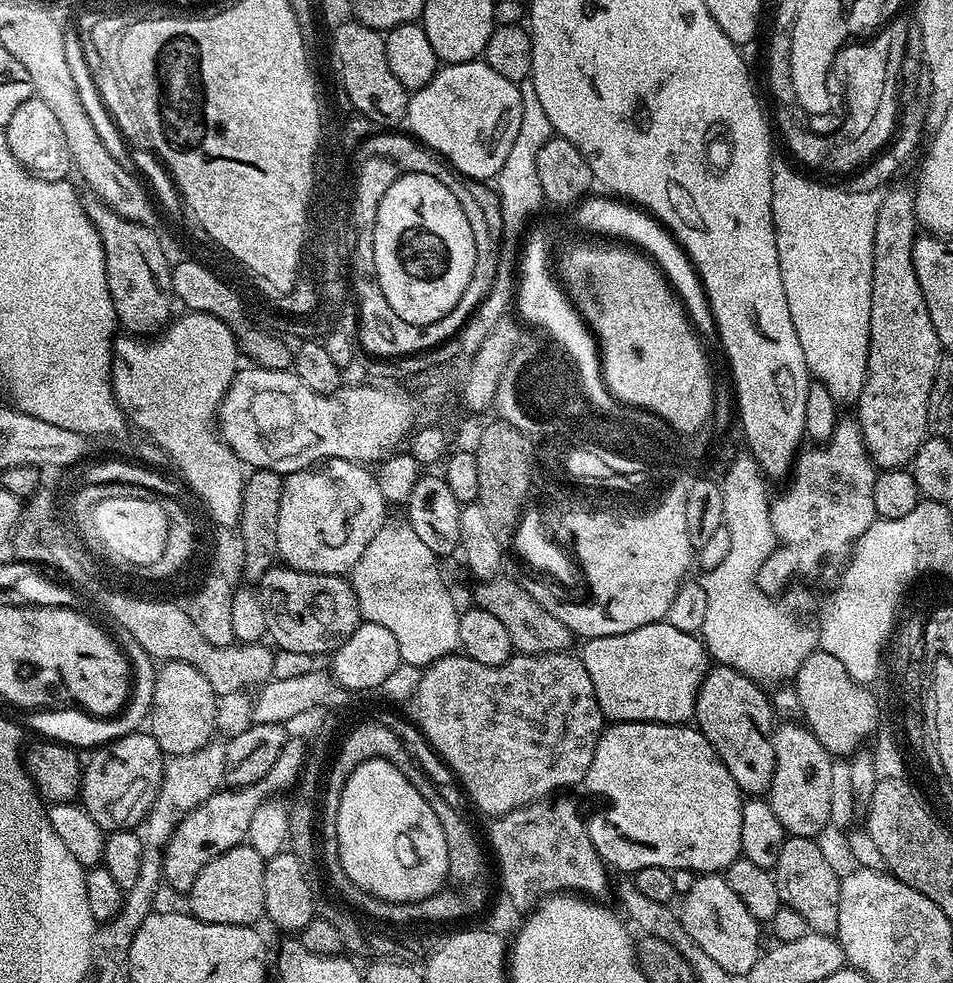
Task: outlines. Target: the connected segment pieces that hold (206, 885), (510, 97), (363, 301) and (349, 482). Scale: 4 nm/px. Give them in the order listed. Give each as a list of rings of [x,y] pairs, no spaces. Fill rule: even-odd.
[[[247,842],[236,844],[230,850],[218,854],[194,878],[192,889],[186,893],[187,911],[201,920],[204,924],[246,924],[255,925],[256,919],[264,916],[264,861]]]
[[[483,60],[443,65],[430,83],[411,93],[405,119],[406,124],[412,128],[411,133],[422,144],[444,157],[457,172],[469,179],[487,181],[500,172],[518,136],[522,120],[521,92],[515,81],[491,70]]]
[[[467,199],[463,209],[466,210],[470,230],[474,230],[474,242],[476,243],[474,274],[470,278],[470,286],[466,286],[466,290],[462,290],[462,298],[458,298],[458,306],[454,306],[454,310],[450,310],[450,314],[446,314],[446,318],[438,318],[438,322],[429,324],[405,322],[404,319],[398,318],[398,314],[394,314],[394,310],[390,310],[390,302],[386,302],[376,280],[358,278],[354,281],[356,304],[360,307],[360,312],[358,311],[358,327],[360,326],[360,332],[358,328],[358,344],[368,356],[373,358],[412,356],[416,353],[430,352],[432,348],[444,345],[461,331],[476,308],[490,294],[494,276],[500,265],[500,249],[490,238],[482,207],[476,201]]]
[[[322,460],[310,468],[289,472],[283,477],[281,502],[278,509],[277,557],[287,567],[299,572],[328,572],[344,576],[362,558],[362,550],[370,546],[370,538],[385,527],[386,501],[375,475],[355,460]]]

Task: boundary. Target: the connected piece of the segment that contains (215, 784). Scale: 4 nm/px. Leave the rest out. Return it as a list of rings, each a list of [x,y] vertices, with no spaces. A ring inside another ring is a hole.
[[[210,742],[190,754],[174,755],[165,759],[163,780],[150,810],[135,827],[139,842],[142,843],[142,861],[134,886],[127,889],[124,904],[114,919],[99,925],[94,937],[97,951],[104,954],[126,954],[129,944],[137,933],[137,928],[154,910],[154,898],[162,886],[164,876],[164,847],[168,844],[178,822],[208,797],[221,789],[225,760],[225,745]]]

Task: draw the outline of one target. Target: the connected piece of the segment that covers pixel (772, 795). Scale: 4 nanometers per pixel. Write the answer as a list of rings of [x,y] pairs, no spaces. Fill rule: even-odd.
[[[783,722],[775,725],[774,776],[772,787],[766,793],[769,806],[778,822],[782,822],[788,836],[819,837],[819,832],[832,816],[832,763],[833,757],[824,749],[822,742],[803,723]]]

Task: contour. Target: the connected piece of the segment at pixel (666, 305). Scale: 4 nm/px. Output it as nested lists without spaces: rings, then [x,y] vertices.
[[[565,247],[563,251],[564,253],[561,254],[560,261],[558,261],[558,267],[564,272],[564,280],[568,280],[568,285],[572,288],[572,296],[576,296],[576,304],[579,305],[579,309],[591,321],[596,333],[599,333],[599,337],[602,338],[607,385],[611,385],[620,399],[630,406],[649,410],[650,413],[659,416],[666,422],[674,422],[674,426],[678,426],[678,430],[683,432],[699,433],[709,423],[713,415],[715,396],[708,392],[708,377],[704,376],[704,361],[700,360],[699,345],[693,323],[686,318],[682,301],[672,293],[671,283],[660,284],[660,276],[656,276],[656,272],[652,272],[652,268],[648,268],[648,264],[644,264],[644,260],[636,260],[636,256],[624,256],[624,250],[604,252],[604,248]]]

